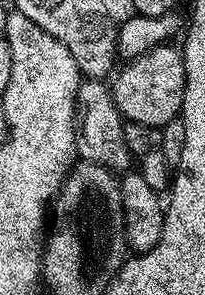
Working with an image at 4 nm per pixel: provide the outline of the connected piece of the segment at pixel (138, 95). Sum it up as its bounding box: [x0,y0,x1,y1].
[110,45,187,128]

